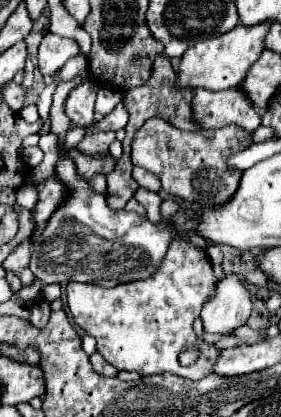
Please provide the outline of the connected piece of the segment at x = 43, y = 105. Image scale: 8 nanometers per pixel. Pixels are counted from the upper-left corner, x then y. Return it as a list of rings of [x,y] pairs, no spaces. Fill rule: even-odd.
[[[57,81],[55,83],[52,83],[50,85],[47,85],[43,92],[40,94],[39,99],[36,103],[38,113],[40,118],[43,120],[43,126],[40,130],[40,132],[48,132],[50,131],[50,124],[51,119],[50,117],[50,108],[53,101],[53,94],[58,86]]]

